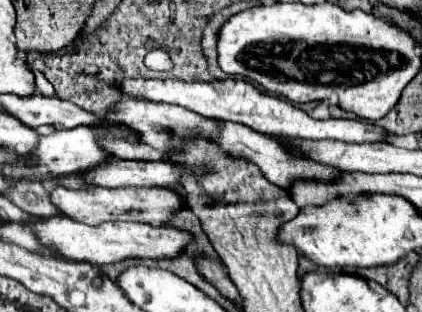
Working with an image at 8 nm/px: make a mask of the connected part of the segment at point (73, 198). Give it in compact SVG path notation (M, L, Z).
M61 184L53 186L49 192L51 204L57 206L65 216L83 222L83 224L103 224L103 222L145 222L159 226L159 222L169 220L183 210L181 200L175 192L167 188L79 188L69 190Z

